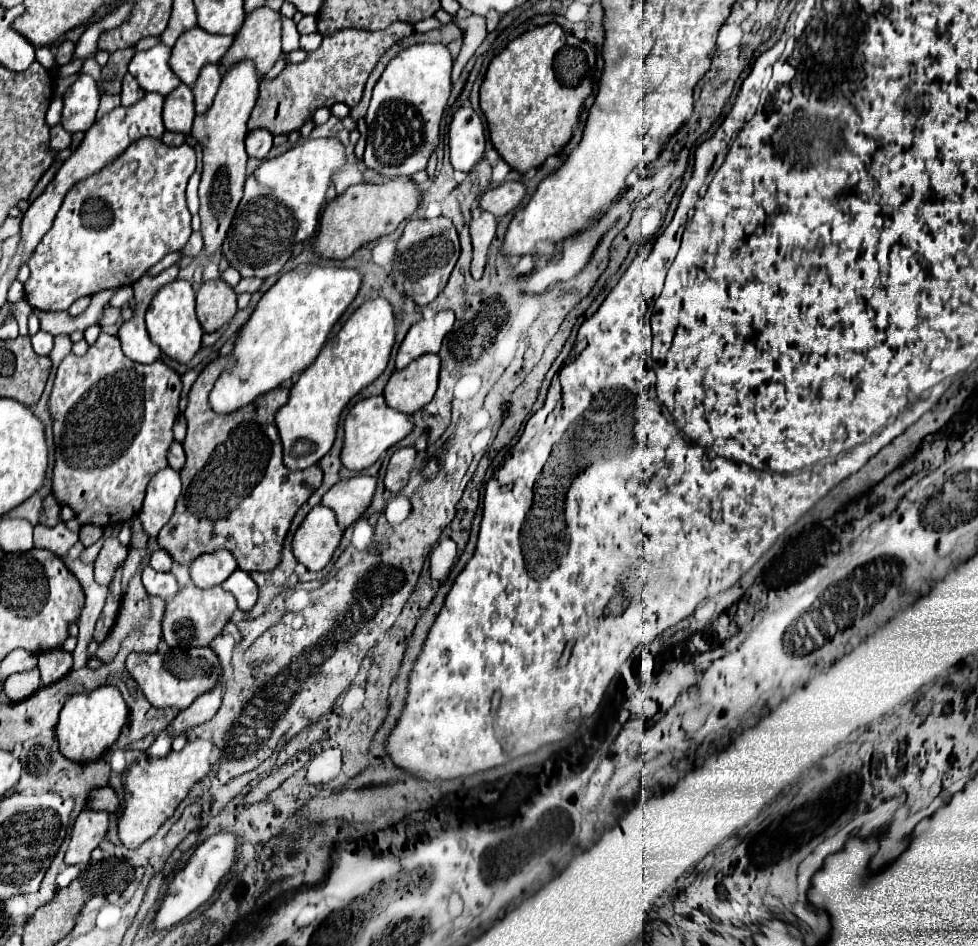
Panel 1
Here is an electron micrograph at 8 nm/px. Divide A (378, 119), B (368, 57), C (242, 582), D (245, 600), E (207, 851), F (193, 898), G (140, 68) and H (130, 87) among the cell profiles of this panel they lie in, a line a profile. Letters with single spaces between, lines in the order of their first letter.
A
B
C D
E F
G
H

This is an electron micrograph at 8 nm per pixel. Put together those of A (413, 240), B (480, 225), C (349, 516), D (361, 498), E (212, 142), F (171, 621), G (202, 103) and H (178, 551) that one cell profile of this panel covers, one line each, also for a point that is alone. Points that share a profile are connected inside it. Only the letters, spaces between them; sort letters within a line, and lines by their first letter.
A
B
C D
E
F
G
H

